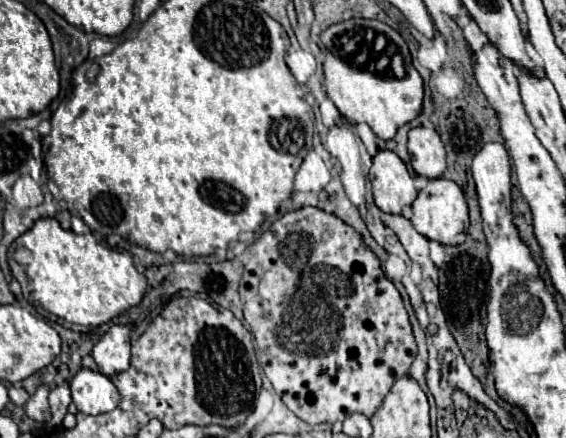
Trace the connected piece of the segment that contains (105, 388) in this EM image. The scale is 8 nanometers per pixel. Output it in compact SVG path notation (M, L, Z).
M80 369L72 383L72 401L76 403L78 411L86 415L100 415L108 413L118 407L120 393L116 385L110 381L110 377L102 375L100 371Z

